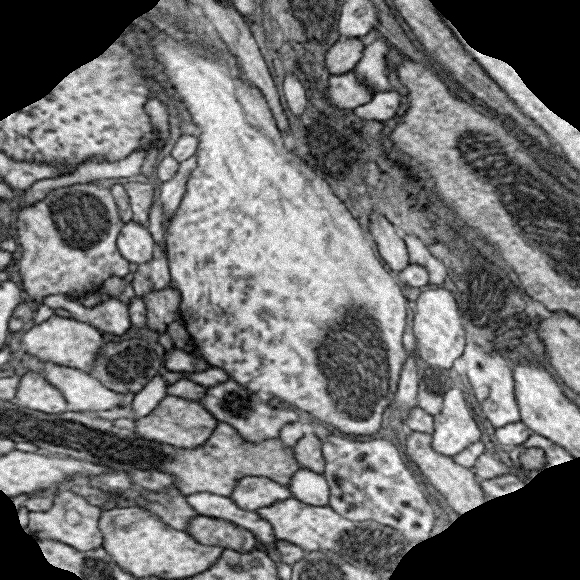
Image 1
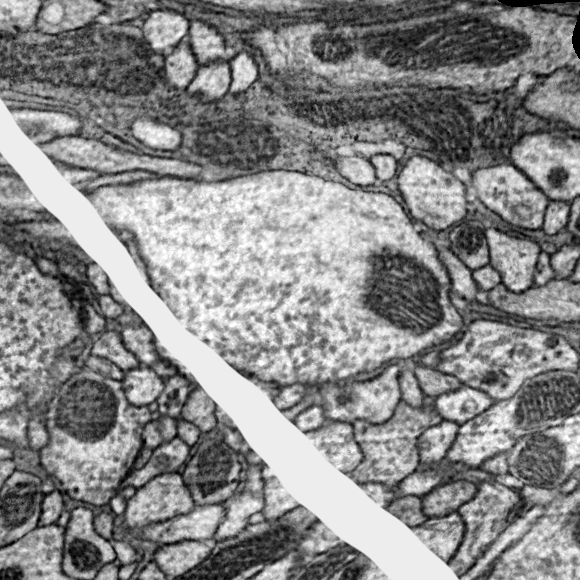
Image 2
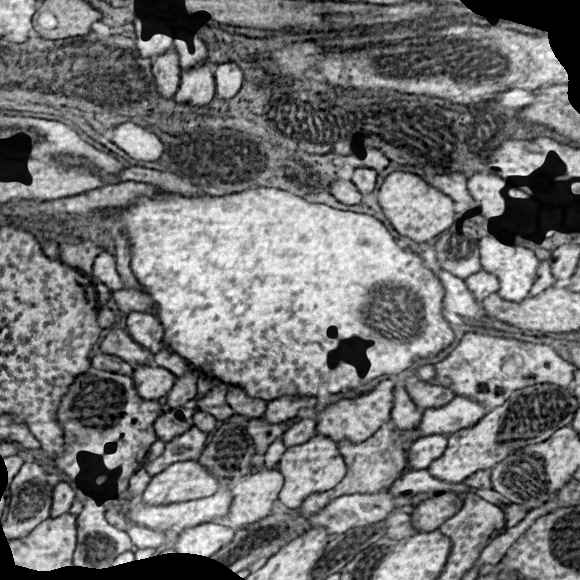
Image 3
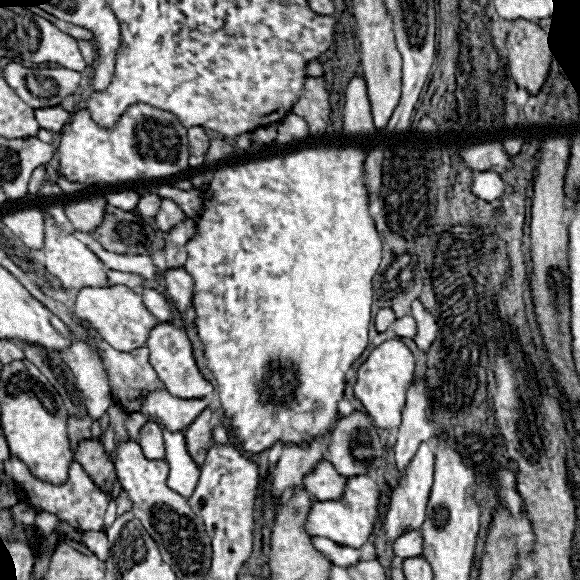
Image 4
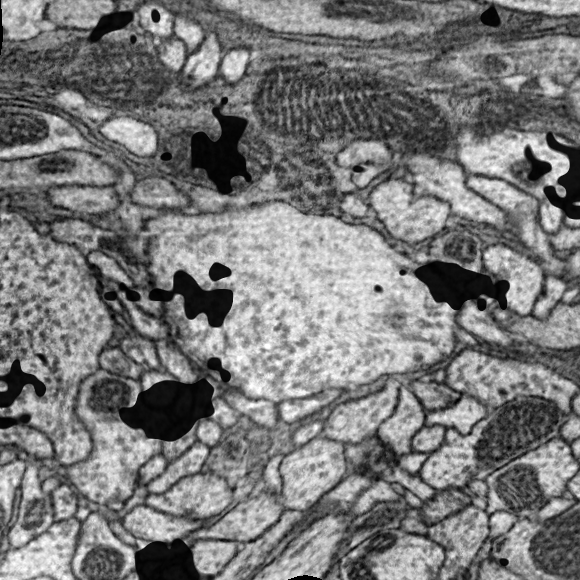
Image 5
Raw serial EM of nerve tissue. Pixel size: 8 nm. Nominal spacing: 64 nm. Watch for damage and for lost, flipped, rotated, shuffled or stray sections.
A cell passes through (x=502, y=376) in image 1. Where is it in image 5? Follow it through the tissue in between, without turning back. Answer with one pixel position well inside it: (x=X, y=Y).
(x=522, y=209)

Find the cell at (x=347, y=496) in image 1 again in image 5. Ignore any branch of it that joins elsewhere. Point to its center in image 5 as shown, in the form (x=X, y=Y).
(x=491, y=381)

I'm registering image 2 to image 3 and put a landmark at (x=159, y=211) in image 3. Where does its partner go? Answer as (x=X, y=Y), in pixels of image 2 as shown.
(x=171, y=200)

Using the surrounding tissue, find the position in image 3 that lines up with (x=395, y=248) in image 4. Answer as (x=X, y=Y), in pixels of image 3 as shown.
(x=276, y=175)

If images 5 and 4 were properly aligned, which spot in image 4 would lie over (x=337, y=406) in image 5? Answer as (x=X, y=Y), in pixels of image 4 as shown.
(x=180, y=337)

